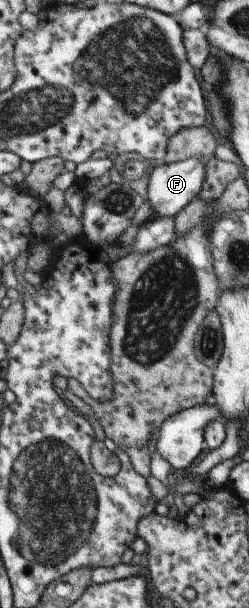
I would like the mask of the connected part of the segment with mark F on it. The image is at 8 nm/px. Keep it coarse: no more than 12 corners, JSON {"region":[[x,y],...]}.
{"region":[[192,158],[152,168],[151,217],[176,217],[200,195],[206,163]]}

